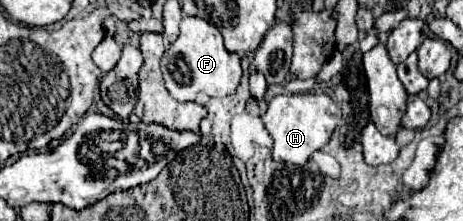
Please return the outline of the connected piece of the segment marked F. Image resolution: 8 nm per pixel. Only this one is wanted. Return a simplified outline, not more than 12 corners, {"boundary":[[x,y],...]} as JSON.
{"boundary":[[184,16],[162,56],[180,102],[232,96],[240,56],[216,26]]}

